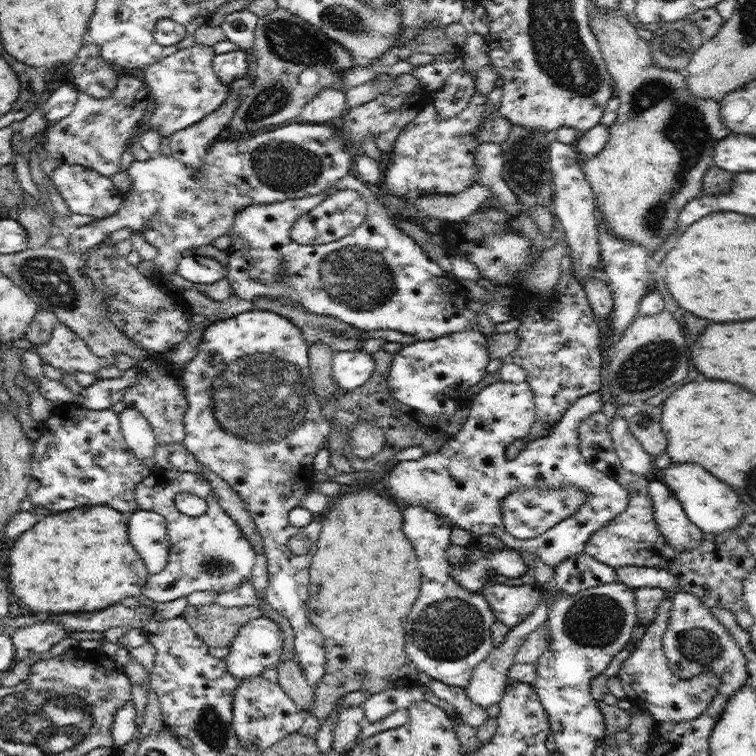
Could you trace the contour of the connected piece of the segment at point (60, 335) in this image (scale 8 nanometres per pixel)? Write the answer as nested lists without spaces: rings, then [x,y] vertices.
[[[55,322],[50,339],[32,349],[44,363],[56,369],[76,375],[76,372],[97,374],[114,365],[114,361],[96,356],[88,346],[64,323]]]

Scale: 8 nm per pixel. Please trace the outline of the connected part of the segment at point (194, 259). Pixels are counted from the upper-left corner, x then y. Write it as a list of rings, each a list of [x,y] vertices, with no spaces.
[[[194,254],[180,259],[176,273],[195,283],[212,284],[225,278],[227,268],[216,258]]]

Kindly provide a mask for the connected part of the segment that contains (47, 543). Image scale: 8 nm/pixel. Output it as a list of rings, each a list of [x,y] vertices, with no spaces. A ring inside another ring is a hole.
[[[108,504],[80,506],[41,517],[32,530],[13,540],[5,553],[5,564],[13,599],[24,602],[37,615],[96,612],[119,604],[122,598],[140,596],[147,582],[148,569],[128,540],[127,515]]]

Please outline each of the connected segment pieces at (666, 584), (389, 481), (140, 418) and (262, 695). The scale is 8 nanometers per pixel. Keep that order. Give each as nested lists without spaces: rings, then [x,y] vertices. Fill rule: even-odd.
[[[618,566],[619,581],[632,589],[678,590],[679,581],[668,570],[649,566]]]
[[[527,381],[487,385],[471,397],[467,421],[439,452],[424,454],[417,460],[396,462],[379,485],[380,489],[402,509],[422,506],[437,515],[442,514],[452,527],[483,538],[498,536],[506,547],[530,552],[554,568],[562,560],[584,553],[590,537],[628,507],[628,490],[586,462],[579,452],[580,421],[600,411],[606,399],[604,390],[580,397],[551,435],[532,440],[515,459],[508,460],[507,448],[515,440],[527,436],[535,422],[534,395]],[[570,484],[578,485],[588,493],[586,502],[574,516],[564,518],[555,527],[528,540],[506,532],[500,512],[500,503],[506,495],[532,485],[548,485],[556,489]]]
[[[126,407],[119,413],[119,422],[127,448],[144,462],[148,468],[155,466],[155,449],[157,446],[154,431],[148,419],[138,410]]]
[[[262,675],[239,681],[233,698],[233,729],[239,736],[240,746],[262,752],[284,736],[296,732],[305,718],[306,712],[286,695],[279,683],[270,682]]]

